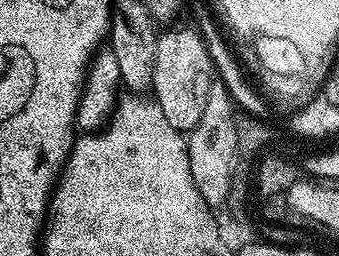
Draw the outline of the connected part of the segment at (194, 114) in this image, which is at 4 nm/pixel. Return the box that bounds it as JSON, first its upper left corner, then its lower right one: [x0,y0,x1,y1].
[151,27,215,133]

